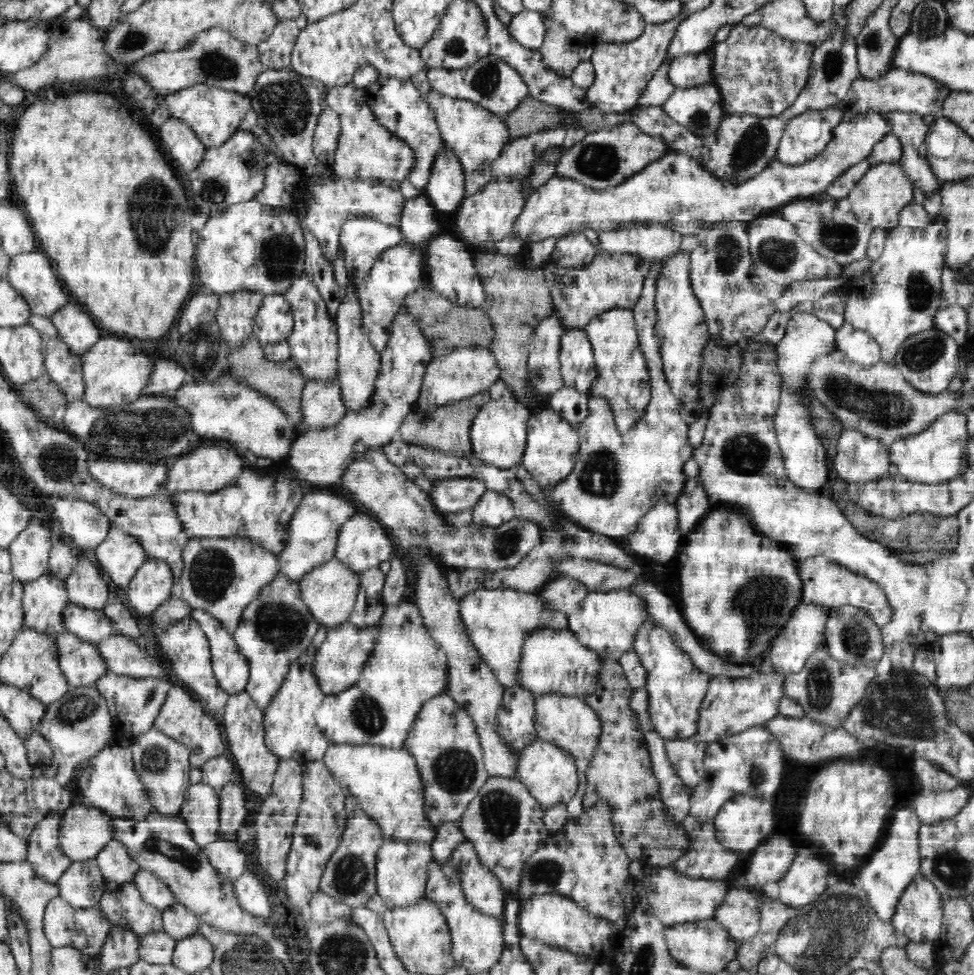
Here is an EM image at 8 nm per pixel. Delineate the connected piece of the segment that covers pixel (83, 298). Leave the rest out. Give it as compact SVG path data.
M80 92L72 96L58 96L54 102L50 100L34 100L24 114L18 118L18 123L12 138L12 154L8 162L12 184L16 184L16 192L24 202L24 212L28 214L28 220L44 254L56 266L55 272L64 280L66 288L78 298L78 302L84 306L86 312L100 322L100 326L112 334L124 336L126 339L138 338L142 342L154 340L168 332L168 328L174 324L176 316L183 309L184 302L188 301L192 280L194 280L195 244L192 242L192 212L190 204L186 200L186 192L182 184L176 178L176 172L170 168L170 164L160 154L156 142L152 136L142 128L142 124L136 124L136 120L130 116L130 112L110 94L100 92Z

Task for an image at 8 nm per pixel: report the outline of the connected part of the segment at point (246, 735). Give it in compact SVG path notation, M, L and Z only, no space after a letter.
M245 690L230 696L227 700L223 717L224 732L228 740L230 754L235 766L240 768L242 785L252 790L256 796L268 796L272 790L273 778L279 765L279 758L265 745L264 713Z

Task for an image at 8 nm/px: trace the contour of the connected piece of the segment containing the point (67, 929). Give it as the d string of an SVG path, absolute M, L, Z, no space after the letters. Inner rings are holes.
M60 895L48 902L43 918L43 931L53 947L70 946L74 936L75 908Z

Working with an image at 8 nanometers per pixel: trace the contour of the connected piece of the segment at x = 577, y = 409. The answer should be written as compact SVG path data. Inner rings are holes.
M562 387L548 400L548 407L554 409L564 420L577 424L582 422L588 414L588 400L586 394L577 392L570 387Z

